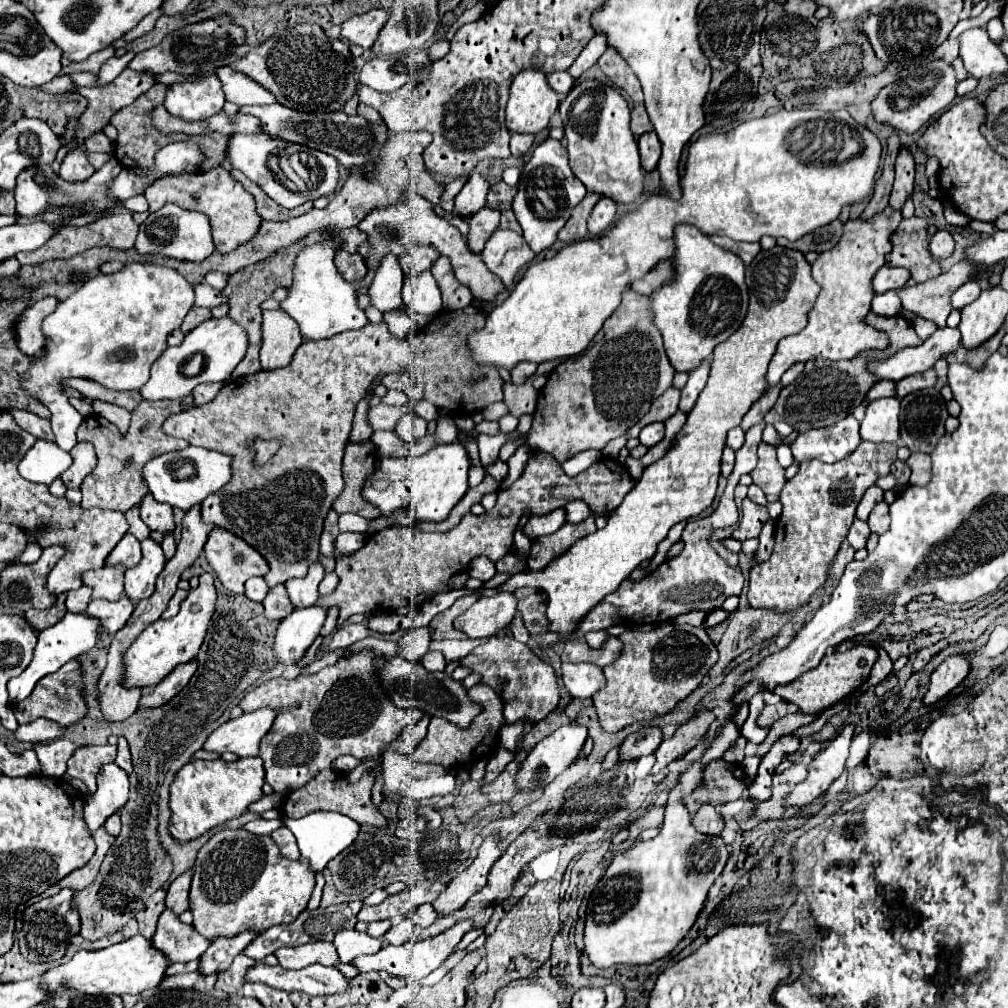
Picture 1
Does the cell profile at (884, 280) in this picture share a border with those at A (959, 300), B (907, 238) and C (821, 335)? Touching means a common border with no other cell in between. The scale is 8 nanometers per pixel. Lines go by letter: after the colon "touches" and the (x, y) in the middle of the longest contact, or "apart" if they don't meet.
A: apart
B: touches (901, 267)
C: touches (872, 279)

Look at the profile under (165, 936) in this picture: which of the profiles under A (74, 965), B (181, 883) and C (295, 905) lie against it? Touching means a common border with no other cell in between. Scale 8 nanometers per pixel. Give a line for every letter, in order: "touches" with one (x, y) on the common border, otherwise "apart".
A: touches (161, 950)
B: touches (172, 910)
C: touches (200, 932)

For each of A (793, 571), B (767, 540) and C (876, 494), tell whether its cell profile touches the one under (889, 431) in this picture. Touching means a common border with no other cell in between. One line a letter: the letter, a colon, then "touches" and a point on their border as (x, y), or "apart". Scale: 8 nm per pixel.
A: touches (880, 442)
B: apart
C: apart

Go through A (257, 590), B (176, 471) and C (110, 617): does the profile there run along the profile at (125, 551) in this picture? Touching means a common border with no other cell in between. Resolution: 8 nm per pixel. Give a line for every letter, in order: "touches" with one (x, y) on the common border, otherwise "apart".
A: apart
B: apart
C: apart

